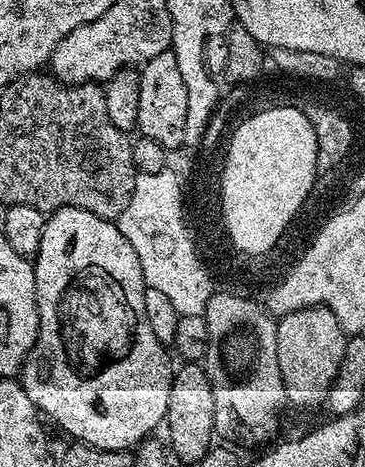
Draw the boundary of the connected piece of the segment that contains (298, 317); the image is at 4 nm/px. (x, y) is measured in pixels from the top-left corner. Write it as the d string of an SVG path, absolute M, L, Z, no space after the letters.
M310 305L307 309L282 314L275 330L277 367L281 367L288 402L299 409L307 409L310 405L322 406L326 402L327 392L331 390L331 384L335 382L349 340L341 323L337 323L337 315L333 315L333 311L324 305Z

